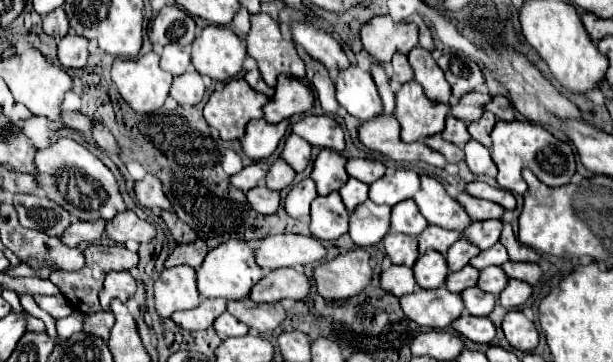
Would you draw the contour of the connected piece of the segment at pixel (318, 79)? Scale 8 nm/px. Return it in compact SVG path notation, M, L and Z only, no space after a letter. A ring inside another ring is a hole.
M311 59L311 69L313 69L313 87L319 95L319 101L321 101L321 107L323 111L327 113L337 113L339 109L339 103L335 101L335 87L333 87L333 81L329 77L329 69L325 69L319 61Z

